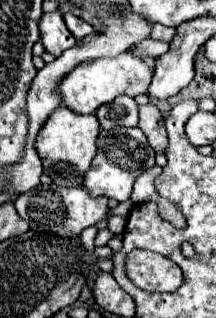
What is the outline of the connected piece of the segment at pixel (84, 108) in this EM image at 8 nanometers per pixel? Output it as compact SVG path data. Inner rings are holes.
M124 52L116 58L98 58L92 62L84 62L80 66L76 66L58 86L64 104L78 112L78 114L94 114L102 104L112 102L114 98L128 94L132 98L146 94L148 86L152 82L154 70L138 56L134 56L132 52Z

